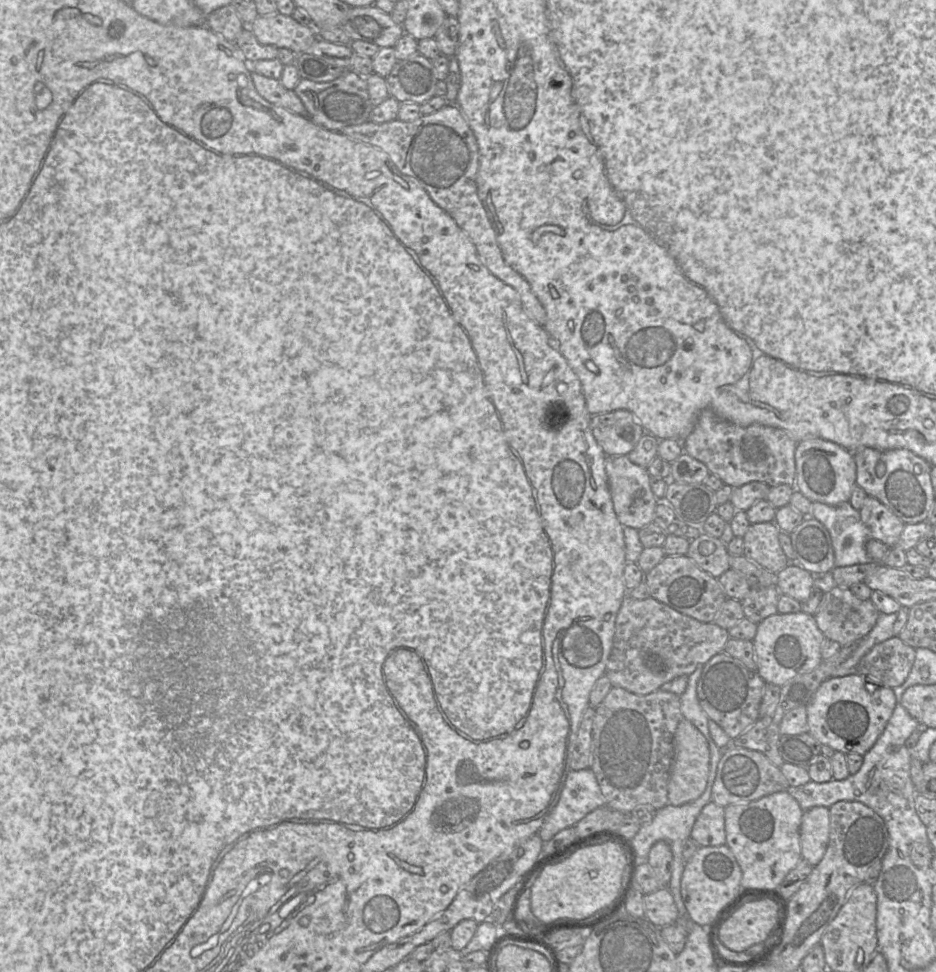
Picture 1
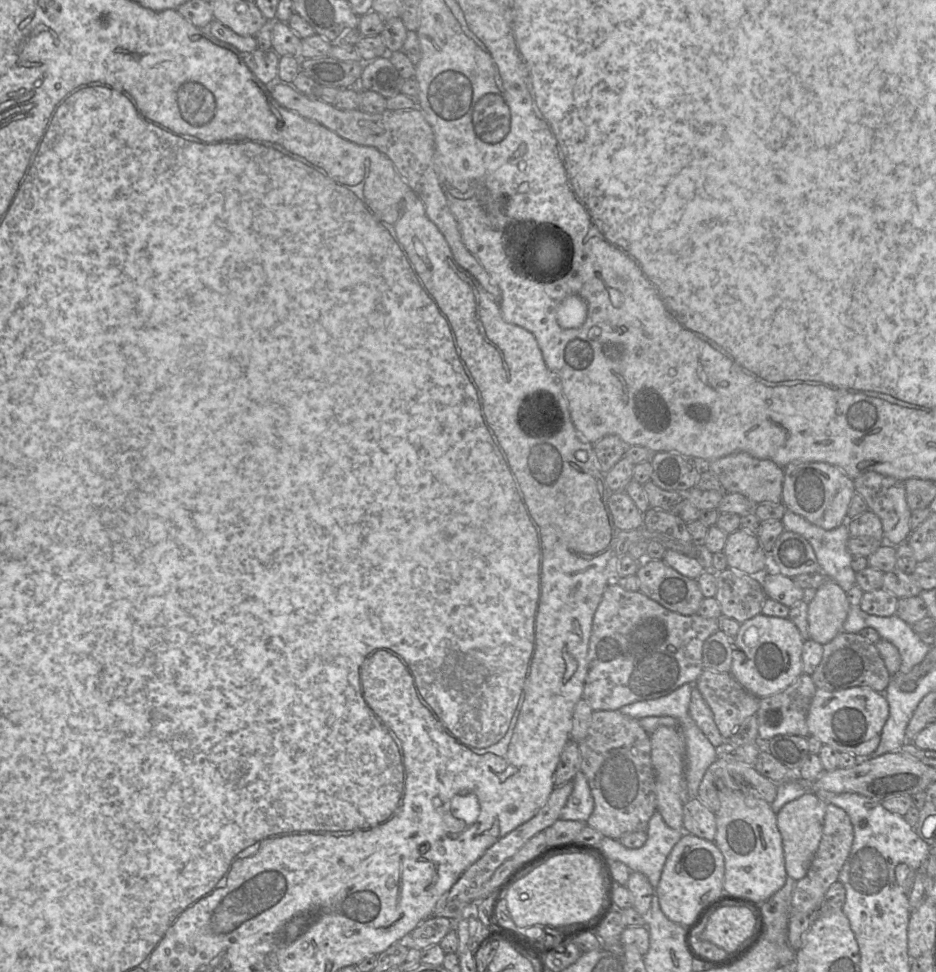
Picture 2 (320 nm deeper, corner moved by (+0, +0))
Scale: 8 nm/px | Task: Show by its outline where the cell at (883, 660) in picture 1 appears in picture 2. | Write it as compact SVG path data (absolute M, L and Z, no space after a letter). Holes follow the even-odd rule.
M842 631L823 646L823 655L811 678L818 689L838 691L853 687L869 687L884 693L892 676L889 674L879 651L859 633Z

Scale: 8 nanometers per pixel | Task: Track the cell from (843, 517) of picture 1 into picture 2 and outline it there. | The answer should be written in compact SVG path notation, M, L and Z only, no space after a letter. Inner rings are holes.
M786 510L781 519L784 530L803 536L812 546L820 571L835 581L847 594L856 585L856 572L851 566L852 554L847 549L850 533L847 524L826 530L803 516Z

